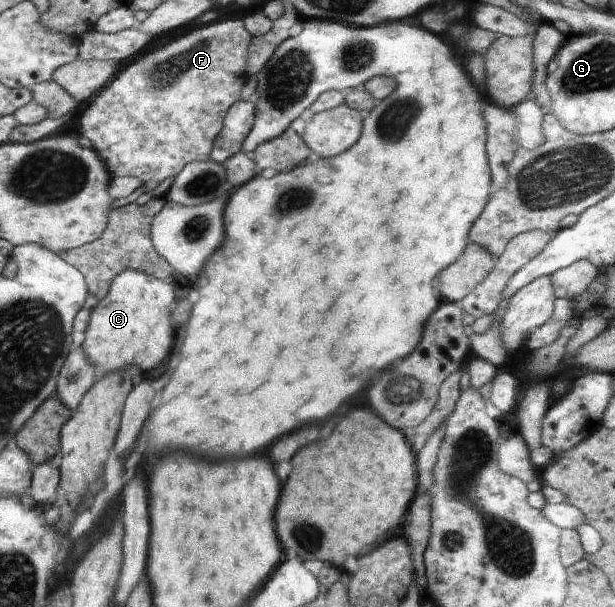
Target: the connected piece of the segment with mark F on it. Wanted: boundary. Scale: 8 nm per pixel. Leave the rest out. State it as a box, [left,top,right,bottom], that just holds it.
[80,19,251,184]

